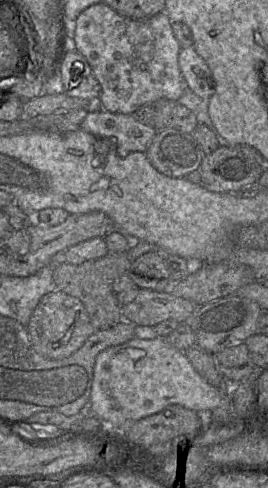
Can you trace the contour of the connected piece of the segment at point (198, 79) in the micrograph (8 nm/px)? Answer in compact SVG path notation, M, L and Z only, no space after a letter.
M193 46L181 48L179 67L188 87L199 97L209 99L215 91L215 81L206 61Z

